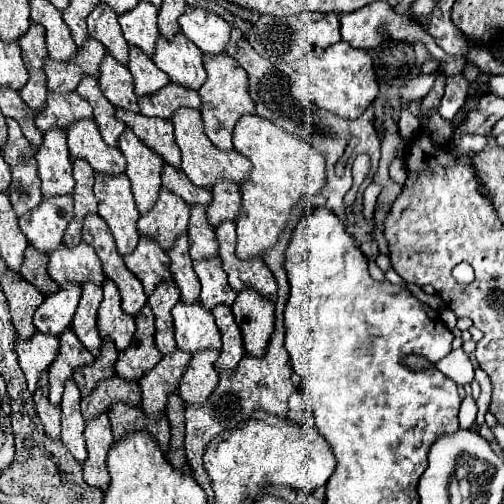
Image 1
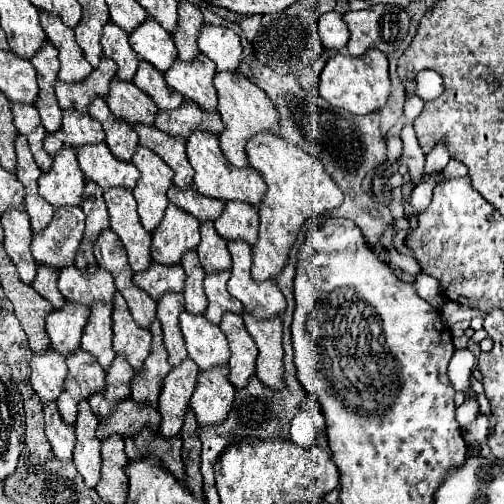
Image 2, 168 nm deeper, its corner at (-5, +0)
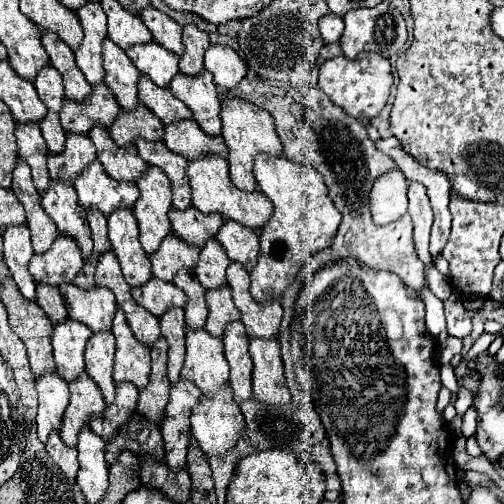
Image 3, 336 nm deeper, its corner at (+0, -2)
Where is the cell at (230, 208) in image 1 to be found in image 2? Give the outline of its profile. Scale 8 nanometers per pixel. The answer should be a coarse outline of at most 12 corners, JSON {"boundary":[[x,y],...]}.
{"boundary":[[240,200],[224,204],[214,226],[224,240],[254,244],[256,208]]}

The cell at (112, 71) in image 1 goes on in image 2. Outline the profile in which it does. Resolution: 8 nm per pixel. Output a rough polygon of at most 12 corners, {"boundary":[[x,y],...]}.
{"boundary":[[110,82],[106,102],[128,124],[154,124],[156,104],[132,82]]}

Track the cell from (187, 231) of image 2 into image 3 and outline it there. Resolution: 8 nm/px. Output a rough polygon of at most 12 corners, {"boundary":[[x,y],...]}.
{"boundary":[[169,234],[151,256],[153,276],[173,282],[195,268],[199,248]]}

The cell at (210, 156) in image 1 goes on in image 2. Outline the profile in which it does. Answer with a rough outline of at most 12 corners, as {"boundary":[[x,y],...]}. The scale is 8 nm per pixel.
{"boundary":[[194,130],[186,156],[194,188],[218,200],[258,206],[260,172],[232,166],[218,134]]}

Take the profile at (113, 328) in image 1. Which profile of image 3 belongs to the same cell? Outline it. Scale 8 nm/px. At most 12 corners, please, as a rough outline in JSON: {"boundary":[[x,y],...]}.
{"boundary":[[123,312],[113,328],[117,340],[113,380],[145,388],[149,348],[137,344]]}

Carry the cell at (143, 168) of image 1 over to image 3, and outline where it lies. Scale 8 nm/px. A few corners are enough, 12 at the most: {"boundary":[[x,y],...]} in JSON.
{"boundary":[[155,166],[137,180],[139,242],[155,254],[171,232],[171,182]]}

